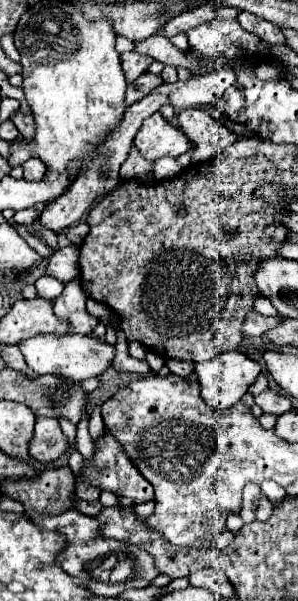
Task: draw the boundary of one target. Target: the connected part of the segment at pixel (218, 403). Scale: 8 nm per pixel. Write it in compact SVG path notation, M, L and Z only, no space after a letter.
M227 351L211 361L195 363L195 373L199 375L201 397L217 411L225 411L225 409L231 409L247 393L247 389L255 383L257 375L261 373L261 365L241 351Z

